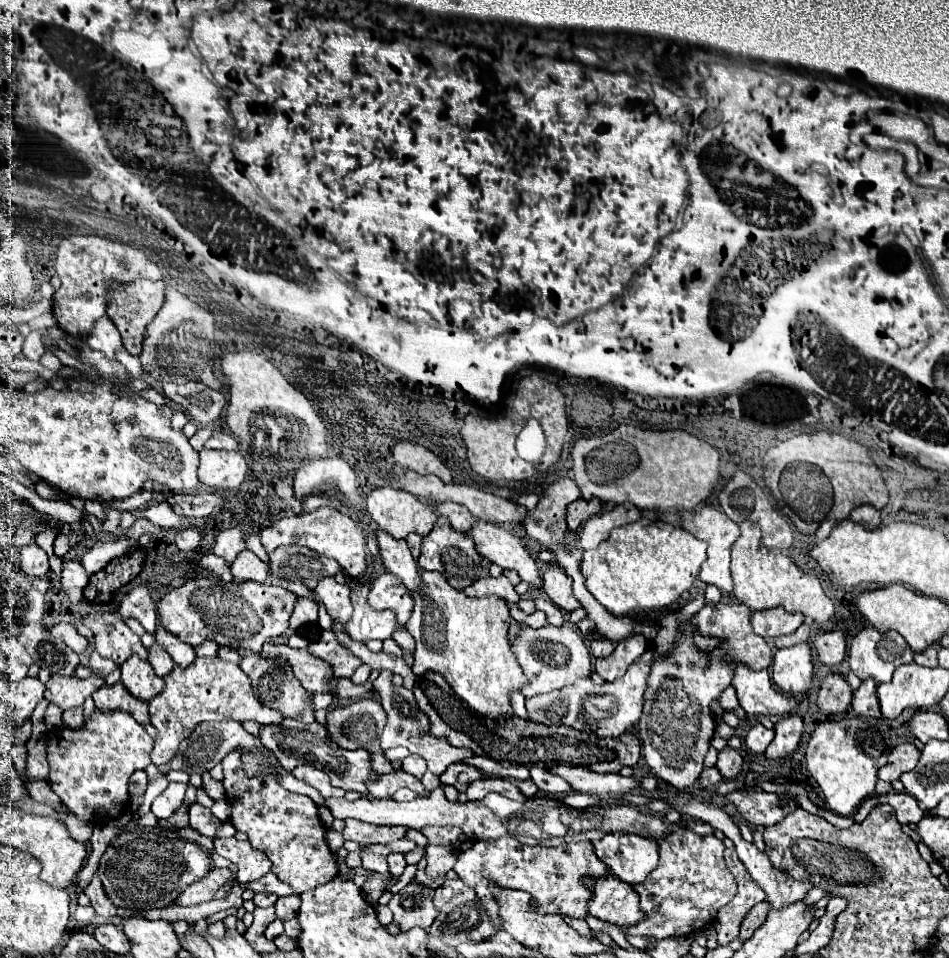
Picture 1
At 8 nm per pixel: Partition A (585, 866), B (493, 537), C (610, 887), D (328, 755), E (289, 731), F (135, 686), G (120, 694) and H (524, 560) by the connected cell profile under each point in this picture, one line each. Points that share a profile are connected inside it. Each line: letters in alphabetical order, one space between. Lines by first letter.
A
B H
C
D E
F
G

